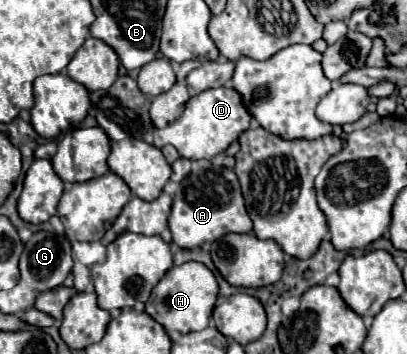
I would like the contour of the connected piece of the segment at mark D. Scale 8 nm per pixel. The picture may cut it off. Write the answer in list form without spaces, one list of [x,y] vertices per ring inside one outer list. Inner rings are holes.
[[[218,87],[206,89],[188,99],[184,113],[166,125],[164,129],[154,129],[154,145],[174,145],[176,151],[192,161],[200,159],[214,159],[218,153],[226,151],[232,141],[240,137],[248,129],[252,121],[252,113],[246,109],[242,95],[234,87]]]

